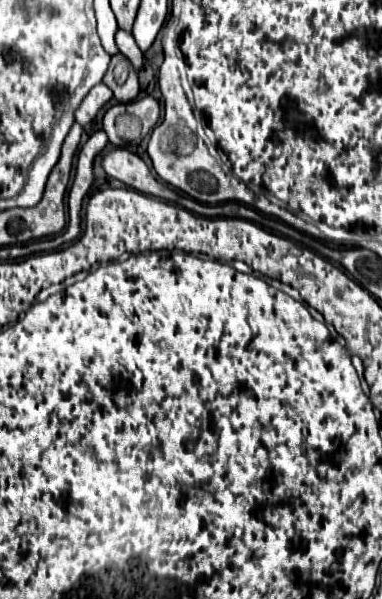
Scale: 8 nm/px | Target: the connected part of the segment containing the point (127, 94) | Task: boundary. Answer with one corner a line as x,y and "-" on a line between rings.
121,53
111,57
109,68
103,77
103,81
115,93
115,99
121,101
121,103
133,101
137,97
137,93
139,93
137,71

